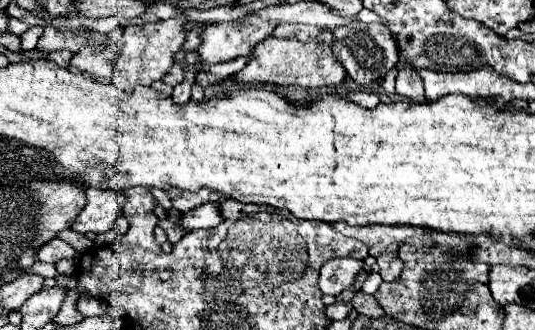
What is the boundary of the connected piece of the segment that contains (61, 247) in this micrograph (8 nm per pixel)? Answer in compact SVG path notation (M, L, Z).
M53 239L47 245L43 245L37 253L39 261L49 261L49 263L57 263L61 259L71 259L71 261L79 261L81 251L73 249L69 243L65 243L63 239Z

